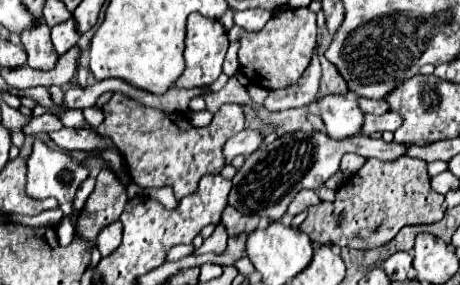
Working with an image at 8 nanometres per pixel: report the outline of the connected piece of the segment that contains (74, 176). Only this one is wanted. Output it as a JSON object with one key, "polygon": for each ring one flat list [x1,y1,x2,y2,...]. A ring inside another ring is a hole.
{"polygon":[[36,140,34,142,34,152,28,158,28,184,26,184,26,192,32,198,38,198,38,200,50,198,50,196,56,198,60,202,60,208,64,210,64,216,70,216,72,214,74,194,76,194,80,182,84,182,84,178,88,178,88,176,90,176,90,170,84,168,82,164,76,164,68,152,52,150,44,142]]}

